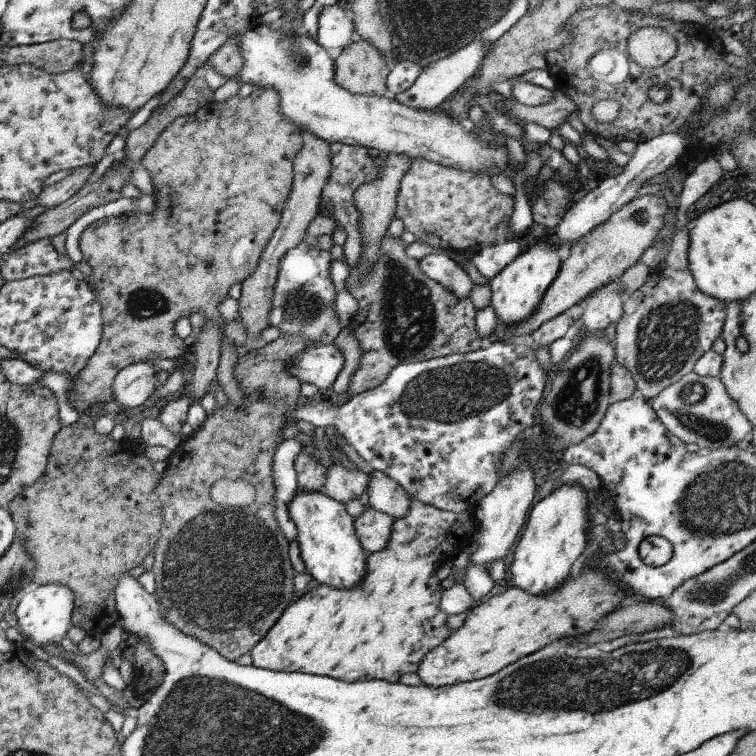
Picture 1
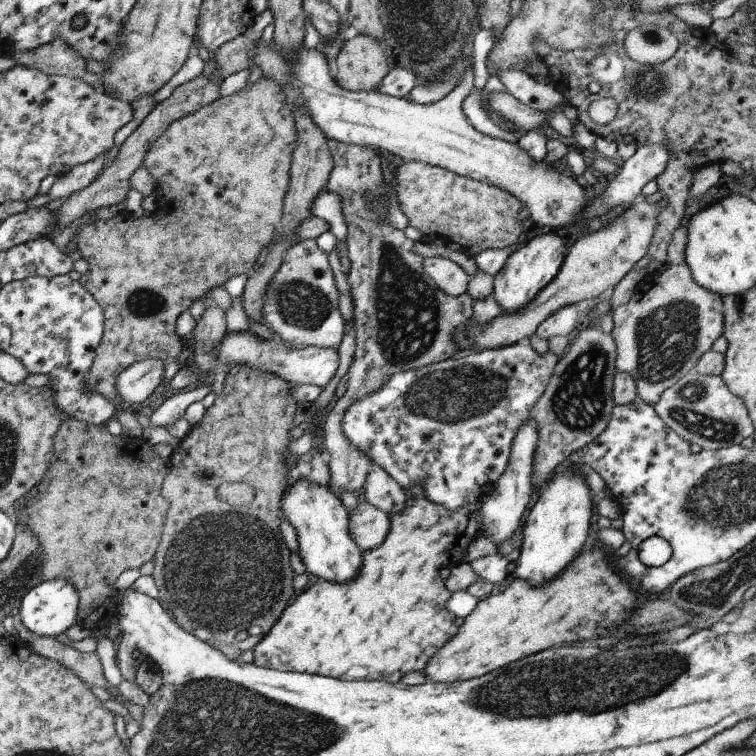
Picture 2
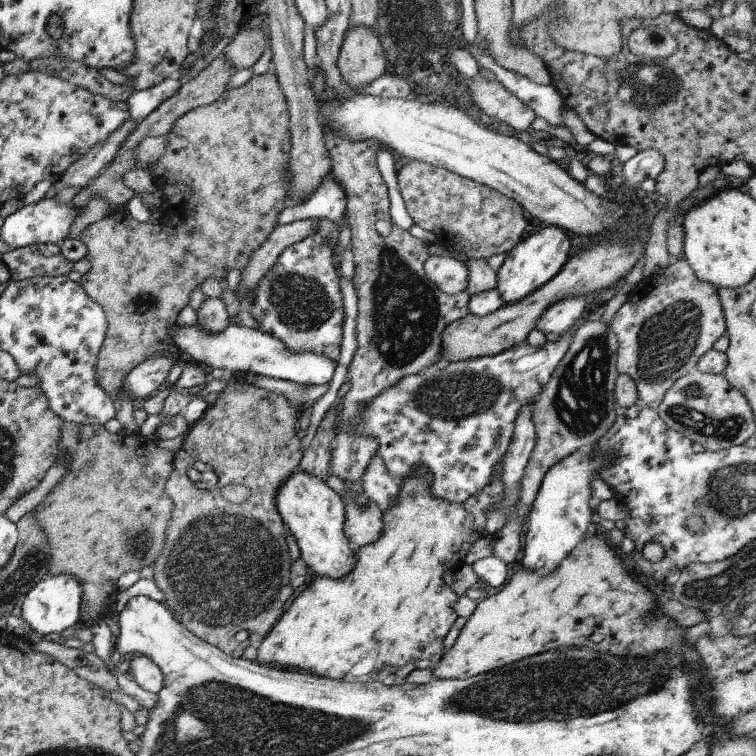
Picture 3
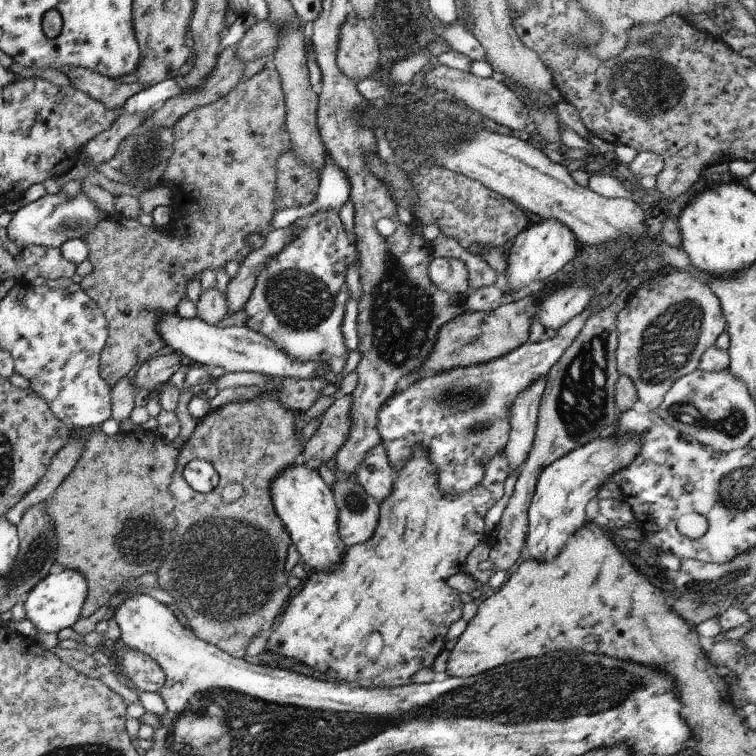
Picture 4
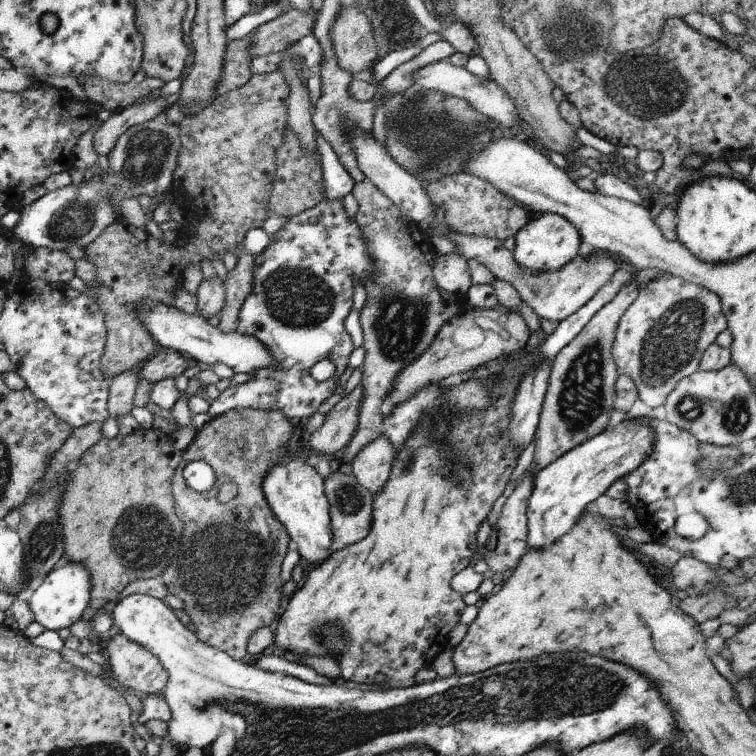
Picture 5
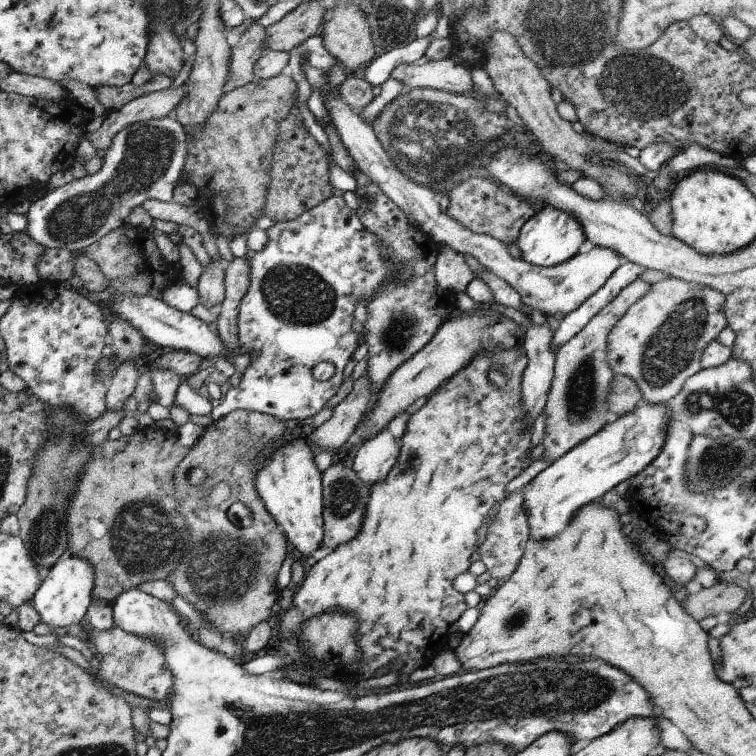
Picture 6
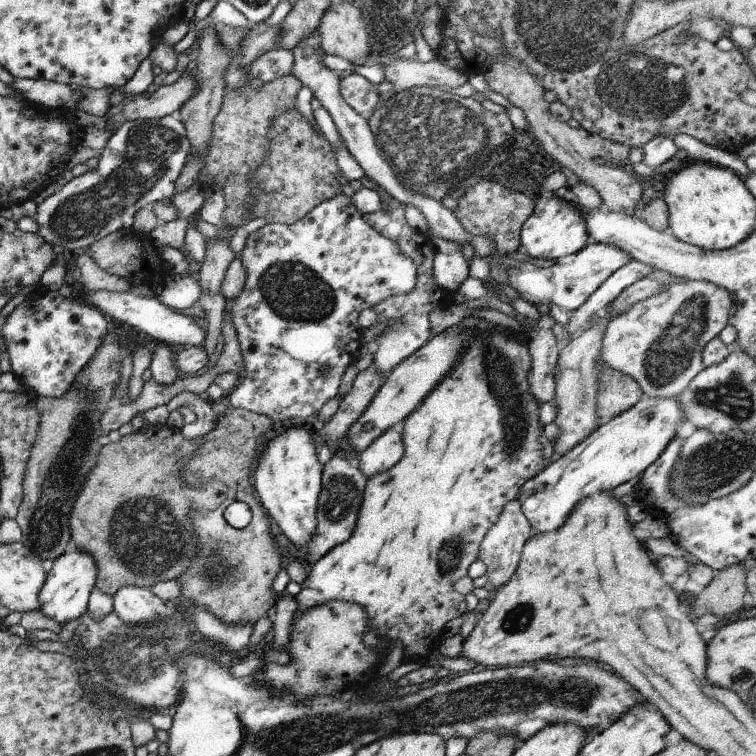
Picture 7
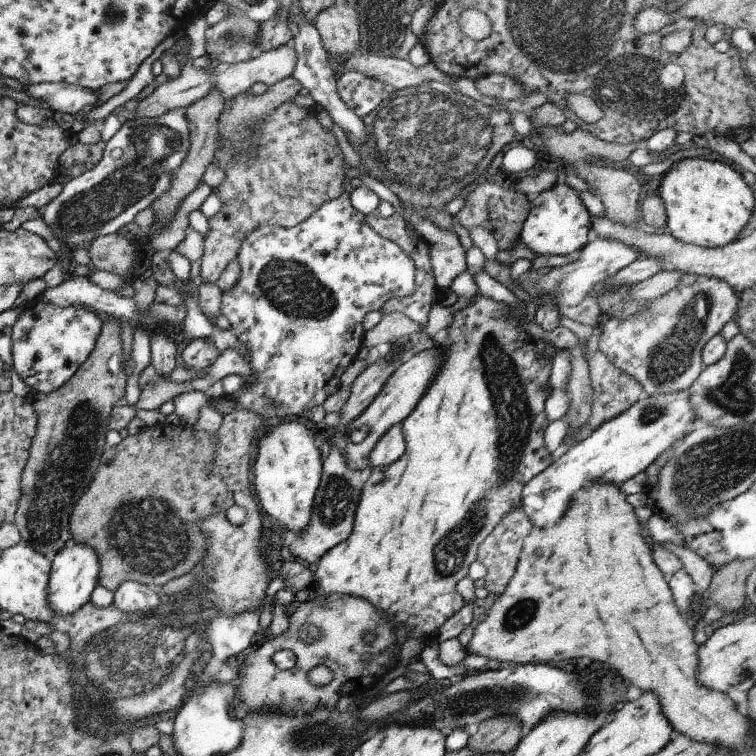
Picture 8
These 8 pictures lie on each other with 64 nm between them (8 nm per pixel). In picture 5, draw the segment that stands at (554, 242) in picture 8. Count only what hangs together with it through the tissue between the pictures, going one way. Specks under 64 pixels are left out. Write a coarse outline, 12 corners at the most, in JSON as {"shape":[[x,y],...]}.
{"shape":[[541,213],[514,236],[512,257],[554,271],[577,256],[575,225]]}

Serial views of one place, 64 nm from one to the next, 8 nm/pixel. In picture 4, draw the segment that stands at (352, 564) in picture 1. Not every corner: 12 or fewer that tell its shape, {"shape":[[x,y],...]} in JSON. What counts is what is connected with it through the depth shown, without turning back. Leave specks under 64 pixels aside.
{"shape":[[289,465],[268,493],[301,563],[338,567],[345,547],[317,470]]}

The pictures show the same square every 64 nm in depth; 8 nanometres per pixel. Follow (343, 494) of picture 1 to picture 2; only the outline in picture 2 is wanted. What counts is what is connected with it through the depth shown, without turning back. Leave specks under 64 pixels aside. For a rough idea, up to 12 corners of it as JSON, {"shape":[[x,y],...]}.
{"shape":[[326,139],[355,346],[322,414],[329,490],[371,462],[344,412],[395,373],[457,356],[473,300],[441,292],[380,197],[375,149]]}

